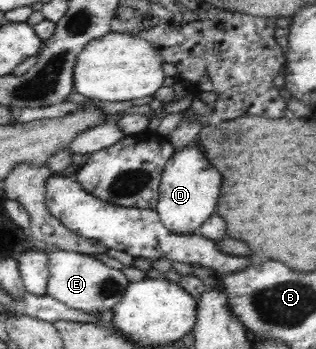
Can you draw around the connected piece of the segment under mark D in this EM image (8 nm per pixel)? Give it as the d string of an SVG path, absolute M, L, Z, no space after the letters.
M194 140L180 150L175 150L166 162L159 185L159 200L155 209L161 223L174 233L198 233L199 225L216 212L220 185L222 177L208 163L198 141Z

